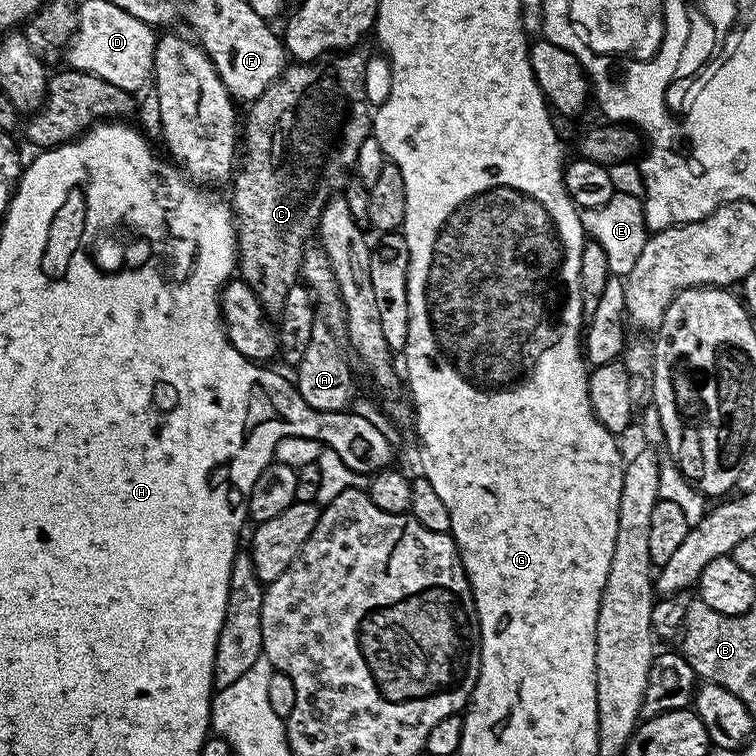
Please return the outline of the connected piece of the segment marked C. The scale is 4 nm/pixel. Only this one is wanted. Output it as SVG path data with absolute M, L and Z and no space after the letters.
M349 50L343 54L329 54L319 60L292 62L285 67L284 73L276 77L276 81L264 91L257 100L247 105L248 117L242 120L242 155L234 172L232 184L232 200L230 207L234 213L236 226L236 251L238 253L238 276L245 280L256 291L256 297L264 305L265 313L278 314L282 310L282 302L286 302L286 293L290 286L300 280L300 266L304 257L304 249L309 247L311 238L317 231L320 215L329 200L344 188L350 173L356 167L358 150L362 150L362 142L370 139L372 132L373 109L368 109L368 88L364 85L364 71L368 68L368 56L361 50Z

